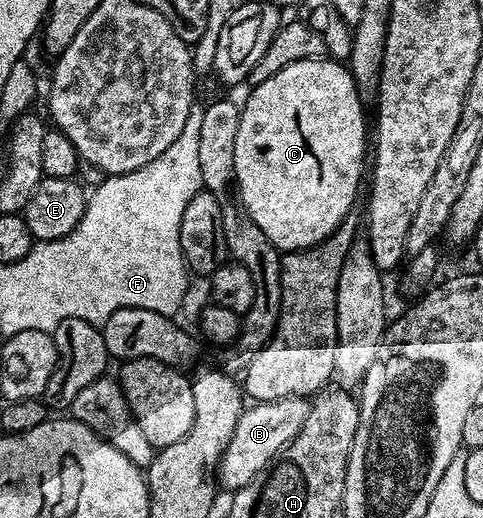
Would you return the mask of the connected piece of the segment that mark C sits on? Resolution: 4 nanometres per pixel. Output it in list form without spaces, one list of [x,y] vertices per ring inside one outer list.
[[[320,59],[318,61],[298,61],[289,63],[289,67],[284,67],[277,71],[277,75],[269,75],[265,83],[254,86],[250,90],[251,94],[247,97],[247,102],[242,102],[239,114],[241,123],[237,127],[237,139],[235,140],[235,154],[233,163],[235,164],[235,184],[239,194],[240,202],[247,213],[265,231],[265,235],[280,251],[290,251],[293,249],[308,249],[317,243],[321,243],[345,219],[347,213],[356,208],[355,196],[359,193],[359,180],[364,180],[365,165],[363,169],[363,156],[369,153],[369,117],[363,114],[365,102],[359,97],[358,88],[354,83],[354,75],[346,64],[334,59]]]

